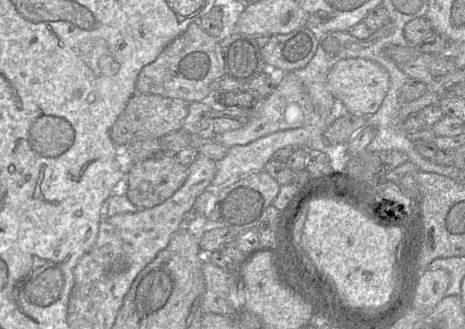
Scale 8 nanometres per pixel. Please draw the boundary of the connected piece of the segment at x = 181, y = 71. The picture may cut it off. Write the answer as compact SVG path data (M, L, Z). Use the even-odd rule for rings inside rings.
M197 22L170 42L159 56L144 66L136 81L136 91L160 95L190 104L212 98L212 83L225 75L219 40L205 32Z

